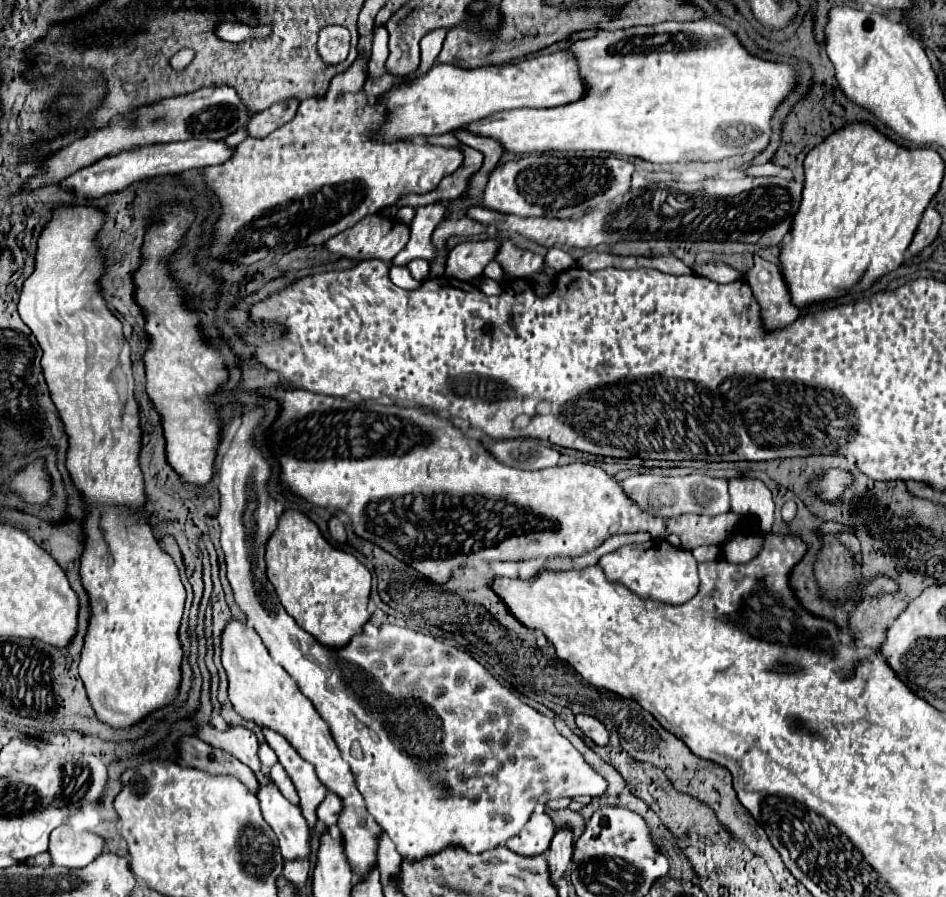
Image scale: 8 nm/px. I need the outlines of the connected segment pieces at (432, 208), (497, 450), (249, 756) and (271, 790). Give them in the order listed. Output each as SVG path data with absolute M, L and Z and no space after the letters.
M432 203L426 207L416 207L416 215L412 219L412 237L408 245L392 259L394 265L408 265L412 259L422 257L426 261L436 257L436 249L431 243L434 227L444 219L448 207L444 203Z
M506 439L506 441L494 441L494 443L484 443L488 453L496 457L500 463L516 469L546 469L558 463L560 453L544 443L536 443L536 439Z
M204 725L204 727L200 727L198 737L204 739L206 743L210 743L212 747L218 747L218 749L230 753L244 765L248 765L254 771L256 779L260 779L260 783L264 783L264 785L272 783L272 779L264 773L260 757L258 757L258 749L260 749L258 737L250 729L232 727L228 733L222 733L212 725Z
M260 785L256 797L260 799L266 823L278 837L282 857L286 861L310 861L312 859L308 833L310 829L306 819L302 817L300 807L288 803L274 785L272 787Z

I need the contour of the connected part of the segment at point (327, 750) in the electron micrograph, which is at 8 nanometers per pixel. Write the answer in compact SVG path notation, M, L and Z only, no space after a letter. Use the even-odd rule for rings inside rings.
M232 619L222 633L222 665L228 675L228 693L236 713L240 713L246 721L256 723L258 727L266 727L284 735L288 743L298 751L298 755L314 765L314 771L324 787L342 799L342 811L338 815L342 847L354 877L362 879L378 863L382 827L368 813L364 797L356 787L356 779L330 735L328 723L318 715L312 701L302 695L292 677L278 663L274 663L258 633L238 619Z

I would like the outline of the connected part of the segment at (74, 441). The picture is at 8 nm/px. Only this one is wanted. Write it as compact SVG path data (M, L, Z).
M56 207L52 219L48 221L48 225L44 227L40 239L38 239L38 253L36 253L36 269L34 273L24 281L22 287L22 295L20 295L20 303L18 303L18 313L22 317L24 323L28 323L28 327L32 329L34 337L38 339L44 355L42 355L42 369L44 369L44 377L46 383L50 387L50 395L54 405L60 411L60 419L64 421L66 433L70 437L70 449L68 449L68 457L66 457L66 467L72 475L74 485L78 487L78 491L84 495L86 503L90 505L90 515L86 521L86 549L82 553L82 583L84 589L90 595L90 605L92 605L92 619L88 625L88 633L84 639L84 651L82 651L82 661L80 661L80 679L86 685L88 691L88 699L90 699L90 707L94 709L98 721L102 721L104 725L112 727L112 729L126 729L132 727L136 723L142 723L142 719L146 719L150 713L154 713L160 707L170 705L172 701L176 701L176 697L180 695L180 685L182 685L182 659L184 659L184 651L182 651L182 643L178 639L178 631L180 631L180 623L182 623L182 615L184 615L184 601L186 601L186 591L184 585L180 583L180 575L178 569L172 561L170 555L160 551L160 545L156 543L152 529L146 525L144 517L138 513L140 507L144 505L144 479L142 473L138 469L138 451L140 451L140 427L138 427L138 405L134 401L134 379L132 379L132 363L130 363L130 347L122 335L122 325L120 321L108 311L106 301L100 295L100 287L98 287L98 279L102 275L104 269L104 259L102 253L94 241L94 235L98 233L98 229L102 227L102 215L100 211L92 209L92 207Z

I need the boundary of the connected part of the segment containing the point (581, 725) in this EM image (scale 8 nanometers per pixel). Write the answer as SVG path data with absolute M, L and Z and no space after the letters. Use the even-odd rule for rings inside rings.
M580 713L580 715L576 715L576 725L596 745L606 745L608 743L608 731L606 731L604 723L600 723L596 717Z

